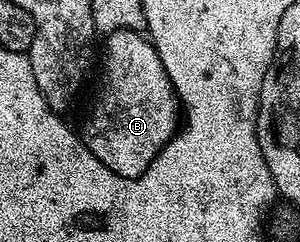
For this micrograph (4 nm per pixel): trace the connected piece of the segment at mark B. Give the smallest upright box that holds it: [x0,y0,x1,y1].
[79,29,182,177]

